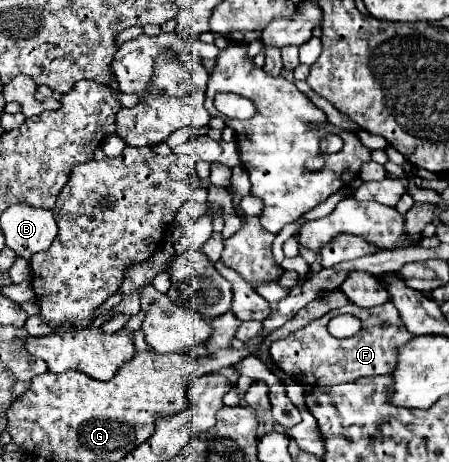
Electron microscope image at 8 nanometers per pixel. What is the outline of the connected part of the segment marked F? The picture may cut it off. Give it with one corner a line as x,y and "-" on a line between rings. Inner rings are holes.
385,302
377,308
357,308
355,304
347,304
337,312
331,310
325,316
313,320
305,328
289,334
283,340
271,344
271,360
277,368
289,374
297,384
303,386
333,386
354,382
363,376
377,376
377,374
391,374
397,368
397,348
413,340
413,334
401,324
399,312
391,302
-
337,314
353,314
363,320
363,328
353,338
337,340
327,332
327,322
-
381,322
389,322
389,328
381,328

